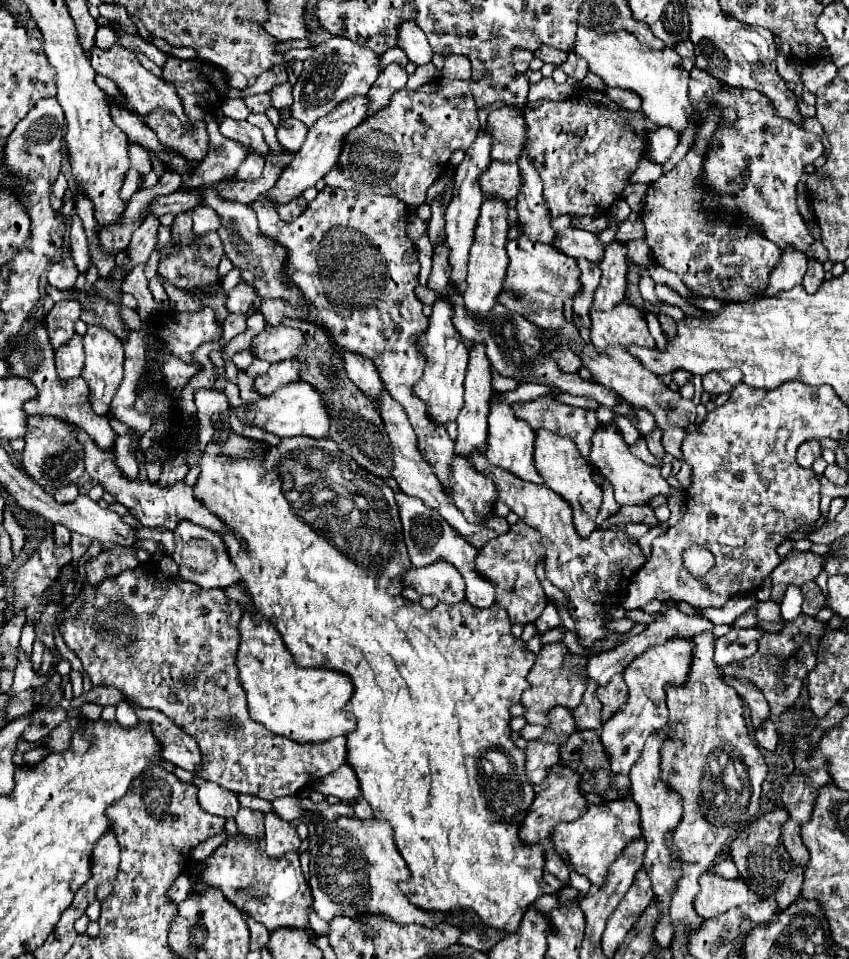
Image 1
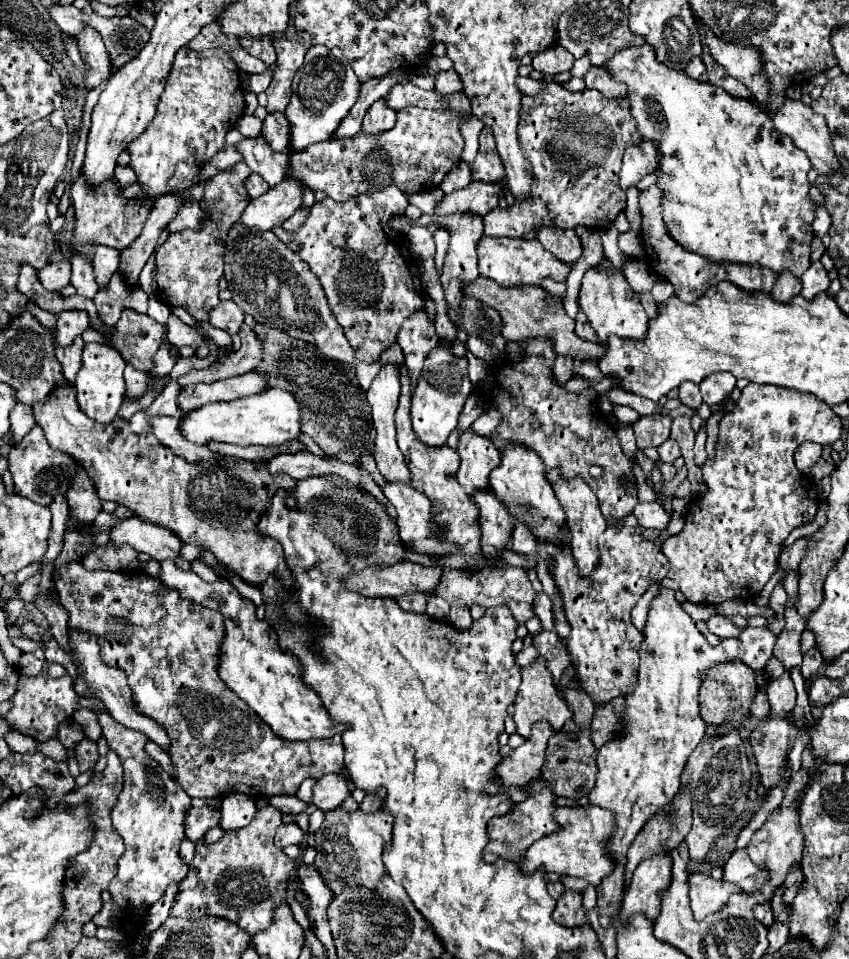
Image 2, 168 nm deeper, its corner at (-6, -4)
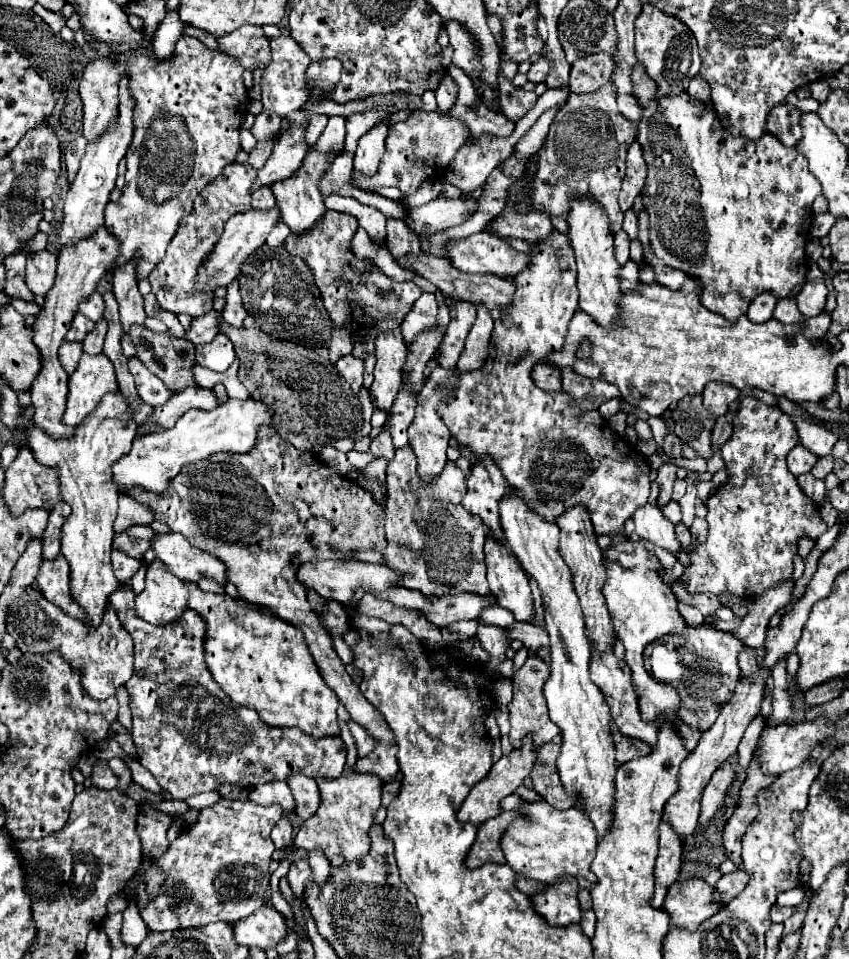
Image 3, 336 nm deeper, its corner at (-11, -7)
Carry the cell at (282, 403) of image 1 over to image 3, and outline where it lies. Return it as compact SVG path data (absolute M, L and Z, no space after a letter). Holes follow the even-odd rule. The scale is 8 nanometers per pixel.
M251 397L245 401L227 399L227 403L211 411L191 409L177 421L175 427L137 437L129 455L119 459L113 467L115 483L121 493L125 493L129 487L143 487L147 491L163 493L167 489L169 479L173 479L183 465L207 459L209 455L219 451L247 453L255 447L259 429L263 425L273 427L273 423L275 423L273 409L267 403L255 401Z

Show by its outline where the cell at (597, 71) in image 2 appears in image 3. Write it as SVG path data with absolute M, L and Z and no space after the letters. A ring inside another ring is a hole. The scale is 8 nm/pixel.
M589 55L587 59L579 59L571 67L571 93L593 93L603 85L613 83L613 71L617 63L611 55Z

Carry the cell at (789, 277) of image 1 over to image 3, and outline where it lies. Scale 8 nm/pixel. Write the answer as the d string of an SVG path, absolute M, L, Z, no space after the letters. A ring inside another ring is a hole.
M783 297L783 299L779 299L773 317L779 319L781 323L797 323L799 319L803 319L803 315L799 313L795 297Z

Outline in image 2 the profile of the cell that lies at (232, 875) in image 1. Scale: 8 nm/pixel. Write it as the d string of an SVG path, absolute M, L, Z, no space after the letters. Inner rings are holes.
M264 806L256 810L254 820L246 828L224 832L224 836L214 844L204 840L198 842L188 876L180 882L170 908L170 916L186 920L218 916L238 924L250 934L268 928L272 924L274 908L280 902L286 902L286 884L296 872L296 862L274 846L272 838L280 824L282 814L274 806Z

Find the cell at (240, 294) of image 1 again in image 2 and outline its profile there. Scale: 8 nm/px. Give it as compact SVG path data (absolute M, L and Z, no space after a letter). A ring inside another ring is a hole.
M220 302L216 308L210 310L210 318L208 322L214 326L214 328L220 328L220 330L226 330L230 336L238 334L238 328L240 324L244 322L244 312L232 302Z

